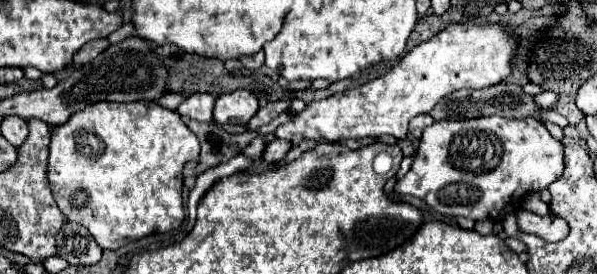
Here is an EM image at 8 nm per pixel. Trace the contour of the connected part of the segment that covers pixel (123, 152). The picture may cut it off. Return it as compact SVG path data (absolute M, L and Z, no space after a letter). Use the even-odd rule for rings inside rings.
M157 101L137 103L93 103L69 117L67 123L51 127L47 179L53 197L69 221L77 221L89 229L101 249L119 249L129 241L147 237L155 231L179 229L183 211L183 165L197 157L199 141L185 125L183 117Z

